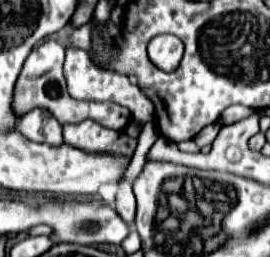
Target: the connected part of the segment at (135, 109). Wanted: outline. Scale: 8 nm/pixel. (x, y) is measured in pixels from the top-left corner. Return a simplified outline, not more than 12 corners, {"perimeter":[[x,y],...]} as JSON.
{"perimeter":[[68,50],[64,74],[76,100],[116,102],[140,122],[154,106],[127,76]]}

